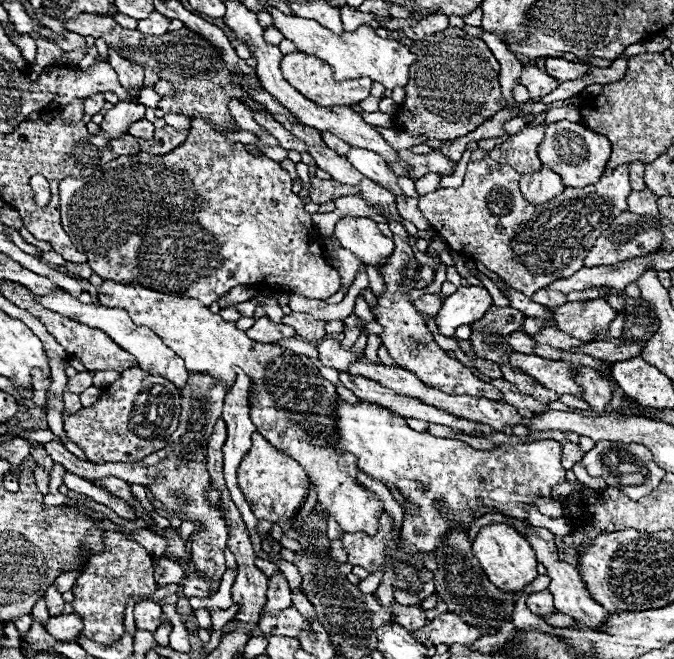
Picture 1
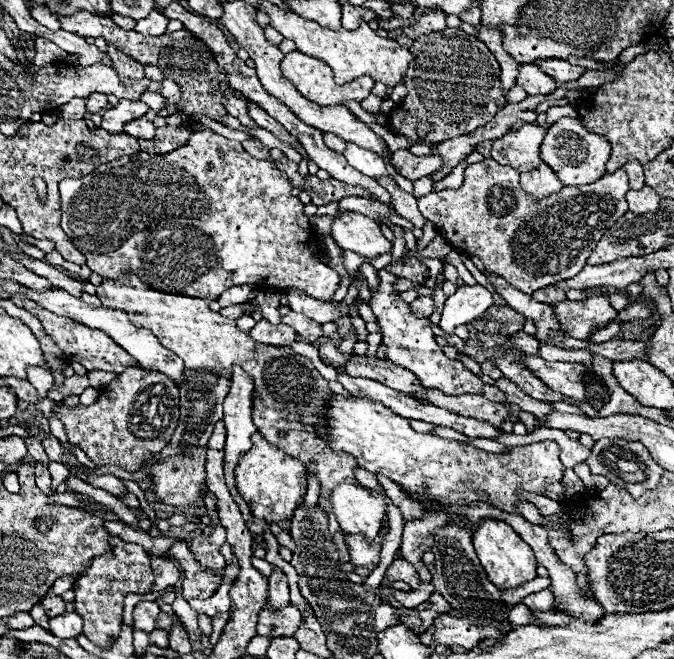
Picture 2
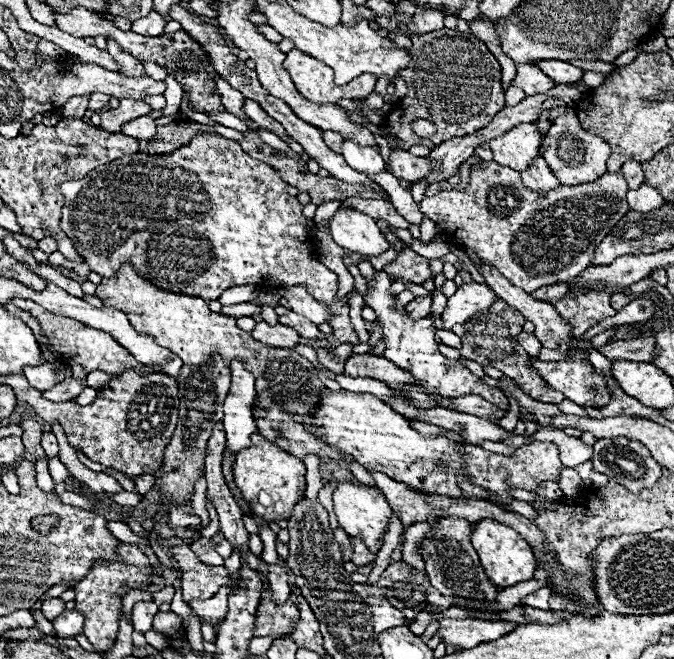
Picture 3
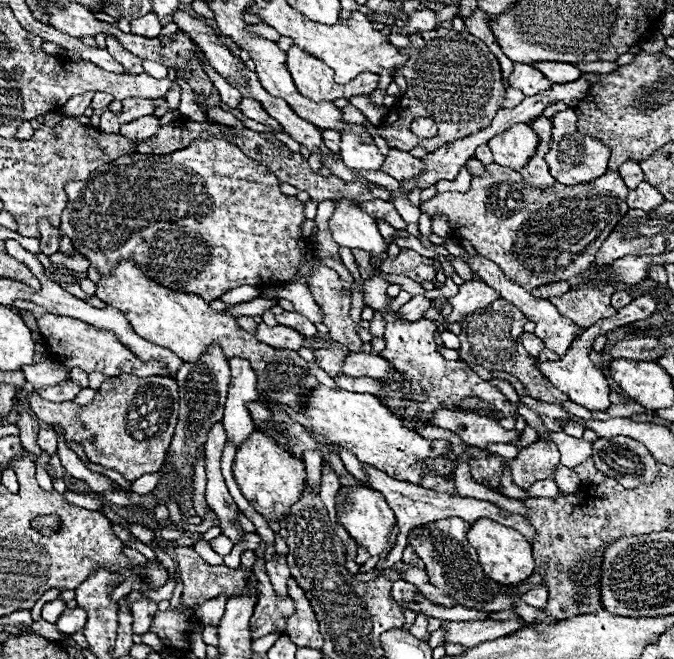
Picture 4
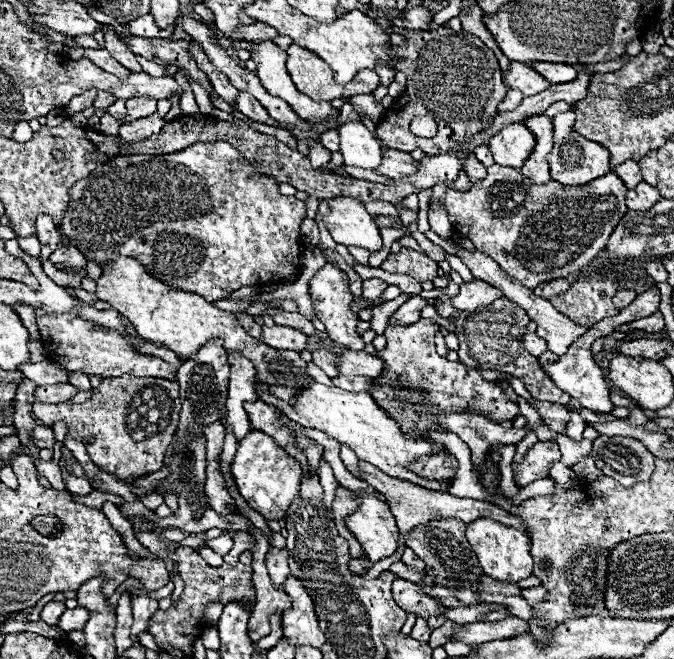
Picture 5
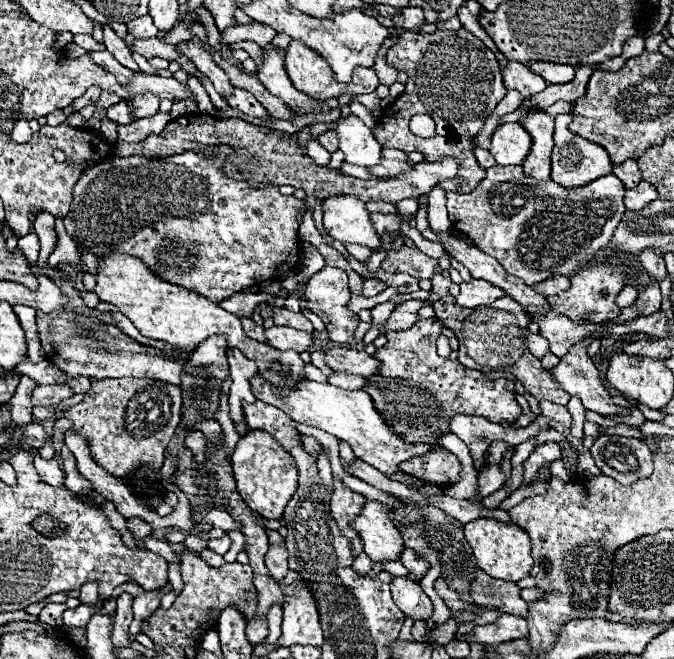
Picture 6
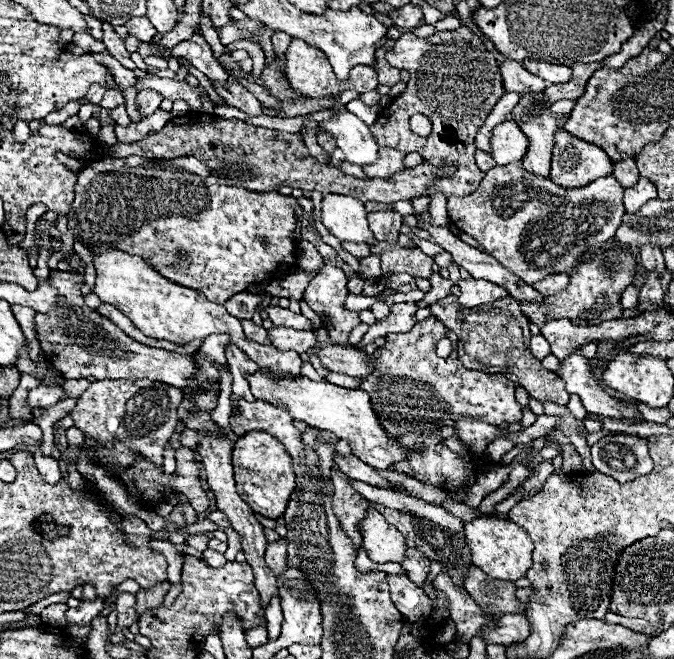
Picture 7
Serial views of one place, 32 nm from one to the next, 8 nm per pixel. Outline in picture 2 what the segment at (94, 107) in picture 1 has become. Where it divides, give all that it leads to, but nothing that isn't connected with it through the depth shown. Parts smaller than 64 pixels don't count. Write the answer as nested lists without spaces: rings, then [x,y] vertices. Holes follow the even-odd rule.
[[[92,94],[92,96],[88,96],[88,100],[86,100],[86,110],[92,112],[92,114],[96,114],[96,112],[102,110],[106,104],[108,104],[108,96],[106,96],[106,94]]]

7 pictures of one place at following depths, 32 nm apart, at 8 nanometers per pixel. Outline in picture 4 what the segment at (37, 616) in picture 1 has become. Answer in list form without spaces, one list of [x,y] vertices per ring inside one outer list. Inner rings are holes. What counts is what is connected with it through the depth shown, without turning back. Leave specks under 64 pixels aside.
[[[42,618],[32,624],[30,628],[31,630],[27,631],[33,631],[36,634],[49,640],[58,641],[63,639],[63,636],[59,633],[55,624],[50,624]]]

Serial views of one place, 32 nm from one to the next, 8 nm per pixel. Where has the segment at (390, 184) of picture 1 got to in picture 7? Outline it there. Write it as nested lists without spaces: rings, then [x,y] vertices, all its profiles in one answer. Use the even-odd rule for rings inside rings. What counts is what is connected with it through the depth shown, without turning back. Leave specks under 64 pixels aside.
[[[330,96],[328,100],[334,100],[334,104],[322,108],[330,112],[328,120],[318,122],[322,130],[334,136],[348,162],[358,166],[372,164],[378,158],[378,144],[372,140],[368,126],[346,110],[346,106],[340,102],[340,96]]]

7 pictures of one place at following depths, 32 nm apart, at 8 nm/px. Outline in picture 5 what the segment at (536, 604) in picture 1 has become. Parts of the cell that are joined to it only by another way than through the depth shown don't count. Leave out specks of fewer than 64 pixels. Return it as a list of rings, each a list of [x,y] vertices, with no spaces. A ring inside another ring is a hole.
[[[534,586],[534,588],[526,588],[526,590],[522,590],[522,598],[524,598],[528,604],[542,602],[542,600],[544,600],[544,594],[546,594],[546,590],[544,590],[542,586]]]

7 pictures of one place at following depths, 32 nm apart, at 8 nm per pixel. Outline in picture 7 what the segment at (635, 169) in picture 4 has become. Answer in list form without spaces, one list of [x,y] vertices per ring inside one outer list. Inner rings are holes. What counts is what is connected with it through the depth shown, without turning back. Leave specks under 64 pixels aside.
[[[626,158],[626,160],[614,162],[614,174],[612,174],[612,176],[616,176],[616,180],[618,180],[624,188],[636,184],[636,180],[638,180],[638,170],[636,170],[634,158]]]

